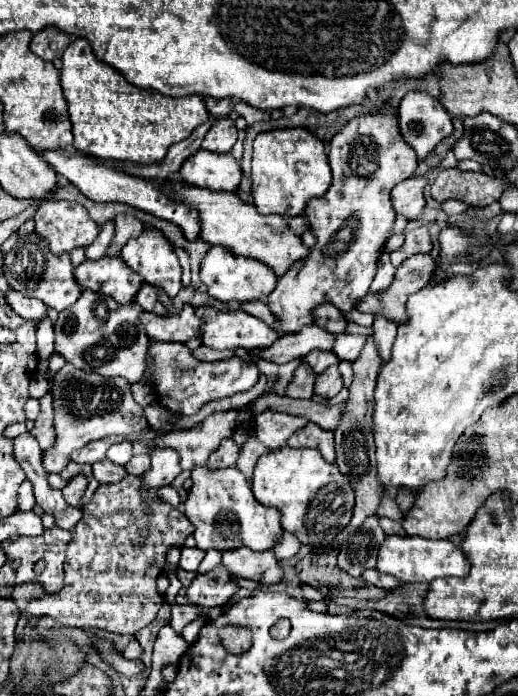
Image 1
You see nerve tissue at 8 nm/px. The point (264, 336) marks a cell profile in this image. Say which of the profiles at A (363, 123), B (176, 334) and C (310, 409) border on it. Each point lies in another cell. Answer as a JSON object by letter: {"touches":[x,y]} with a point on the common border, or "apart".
{"A":{"touches":[275,330]},"B":{"touches":[200,325]},"C":"apart"}

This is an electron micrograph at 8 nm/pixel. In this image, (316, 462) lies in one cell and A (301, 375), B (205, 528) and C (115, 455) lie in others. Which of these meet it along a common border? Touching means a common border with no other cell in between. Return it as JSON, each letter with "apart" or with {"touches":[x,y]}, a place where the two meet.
{"A":"apart","B":{"touches":[267,506]},"C":"apart"}

